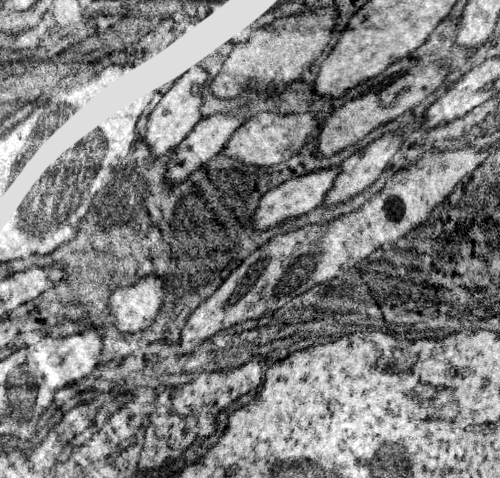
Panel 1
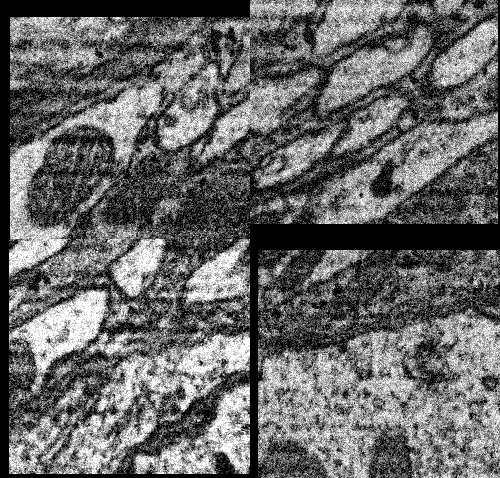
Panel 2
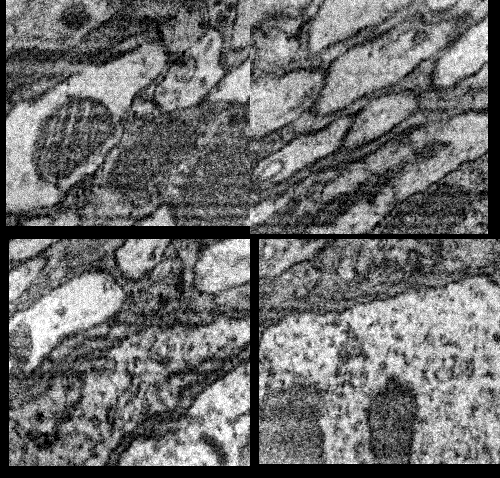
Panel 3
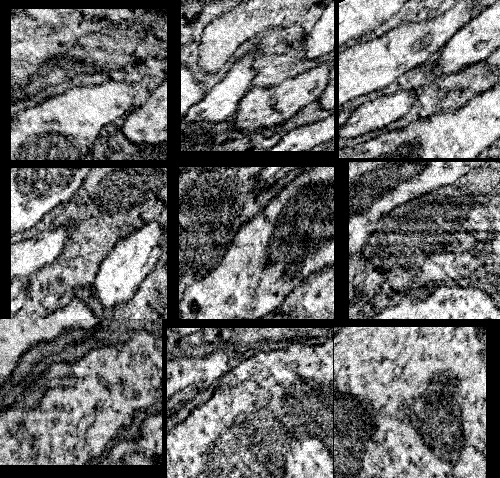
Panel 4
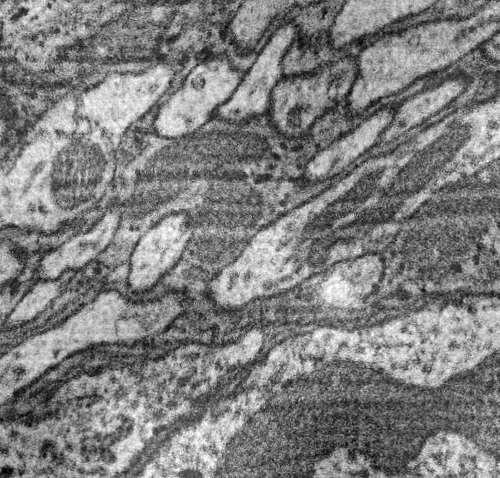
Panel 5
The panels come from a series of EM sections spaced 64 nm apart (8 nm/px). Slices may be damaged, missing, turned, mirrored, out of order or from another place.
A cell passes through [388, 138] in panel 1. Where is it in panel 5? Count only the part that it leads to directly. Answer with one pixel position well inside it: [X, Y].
[416, 111]

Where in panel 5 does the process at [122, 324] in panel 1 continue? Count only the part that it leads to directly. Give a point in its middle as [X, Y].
[161, 248]

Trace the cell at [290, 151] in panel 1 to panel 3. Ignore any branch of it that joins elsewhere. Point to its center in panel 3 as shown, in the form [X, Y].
[268, 104]

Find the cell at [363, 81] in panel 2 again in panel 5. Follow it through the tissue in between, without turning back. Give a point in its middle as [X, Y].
[390, 67]

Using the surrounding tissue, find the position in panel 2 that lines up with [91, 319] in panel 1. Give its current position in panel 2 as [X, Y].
[84, 294]

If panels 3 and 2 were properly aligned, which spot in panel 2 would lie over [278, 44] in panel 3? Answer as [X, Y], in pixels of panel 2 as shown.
[289, 33]

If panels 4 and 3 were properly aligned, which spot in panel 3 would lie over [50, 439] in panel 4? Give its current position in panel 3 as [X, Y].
[78, 413]

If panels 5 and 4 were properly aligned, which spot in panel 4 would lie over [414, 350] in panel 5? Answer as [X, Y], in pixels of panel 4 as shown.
[361, 352]

